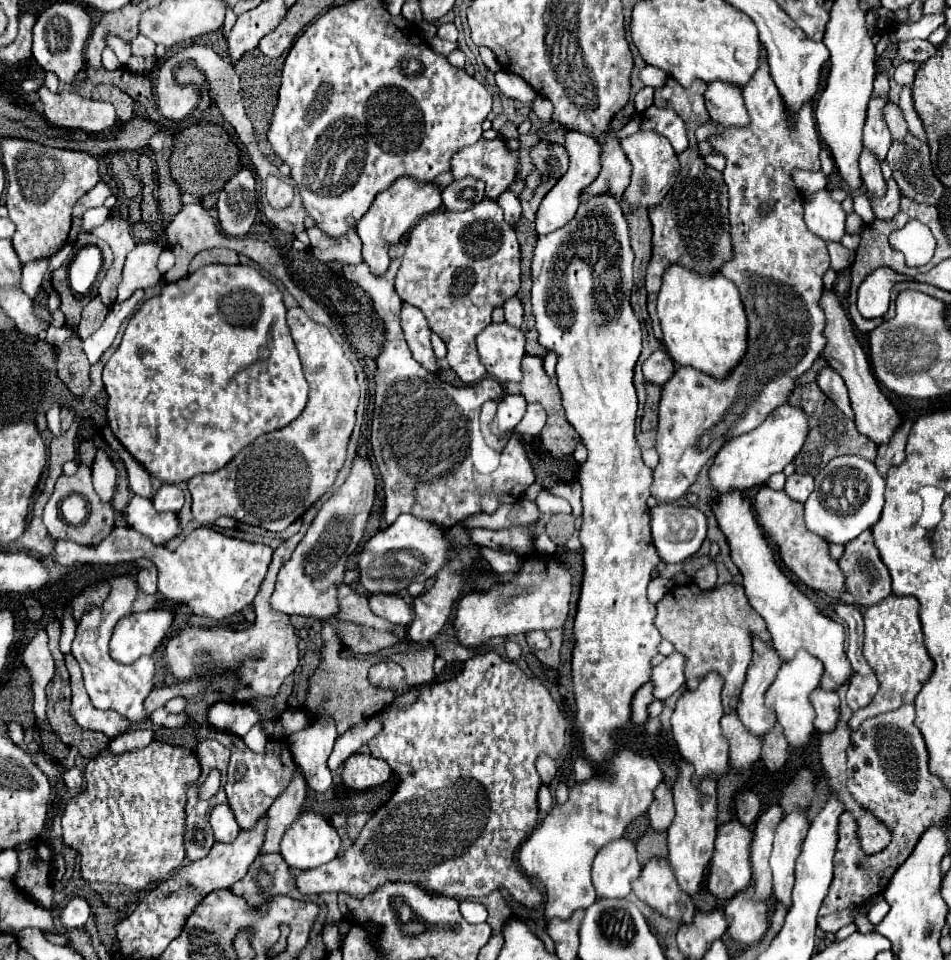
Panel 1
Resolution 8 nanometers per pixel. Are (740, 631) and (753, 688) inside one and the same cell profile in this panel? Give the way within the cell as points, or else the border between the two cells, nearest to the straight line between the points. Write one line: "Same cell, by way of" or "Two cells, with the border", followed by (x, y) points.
Two cells, with the border (737, 710), (740, 693), (746, 682), (749, 664), (751, 664), (753, 659), (751, 634), (759, 635), (766, 643), (773, 646)

